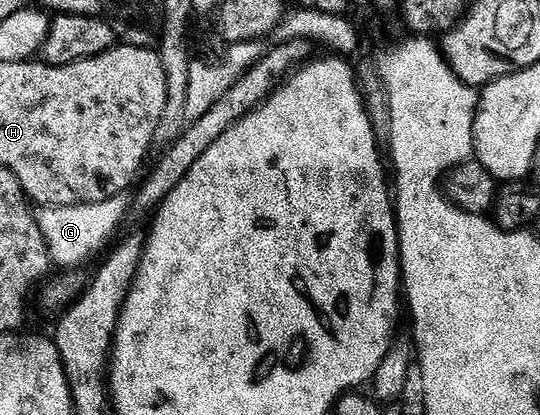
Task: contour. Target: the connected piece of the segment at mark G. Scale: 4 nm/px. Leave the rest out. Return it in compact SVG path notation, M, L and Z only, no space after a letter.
M125 194L114 195L111 199L99 203L81 203L71 207L39 206L36 211L36 224L43 238L46 239L46 249L50 254L51 264L58 269L78 269L74 267L80 266L97 247L102 247L109 241L110 234L113 233L114 226L121 221L126 207L128 211L128 199Z

